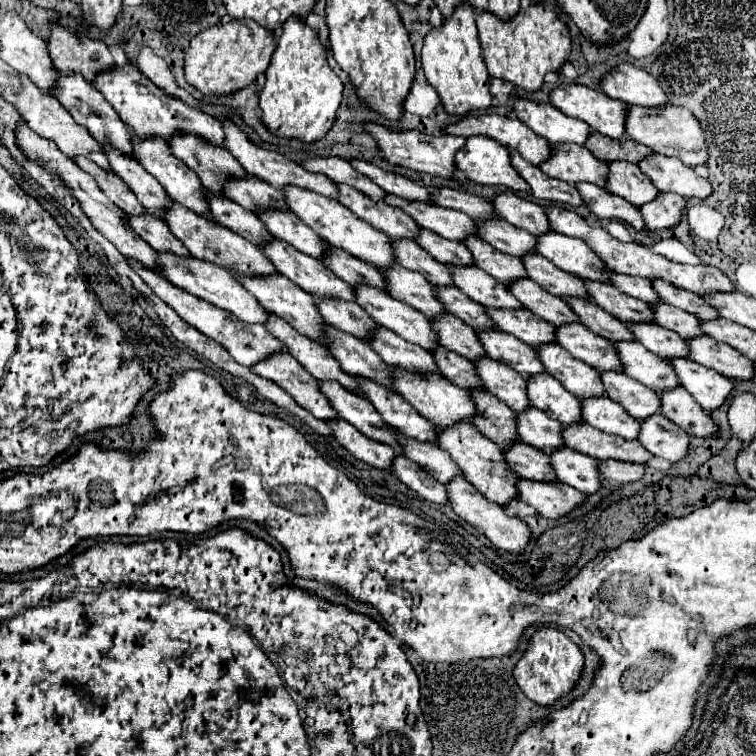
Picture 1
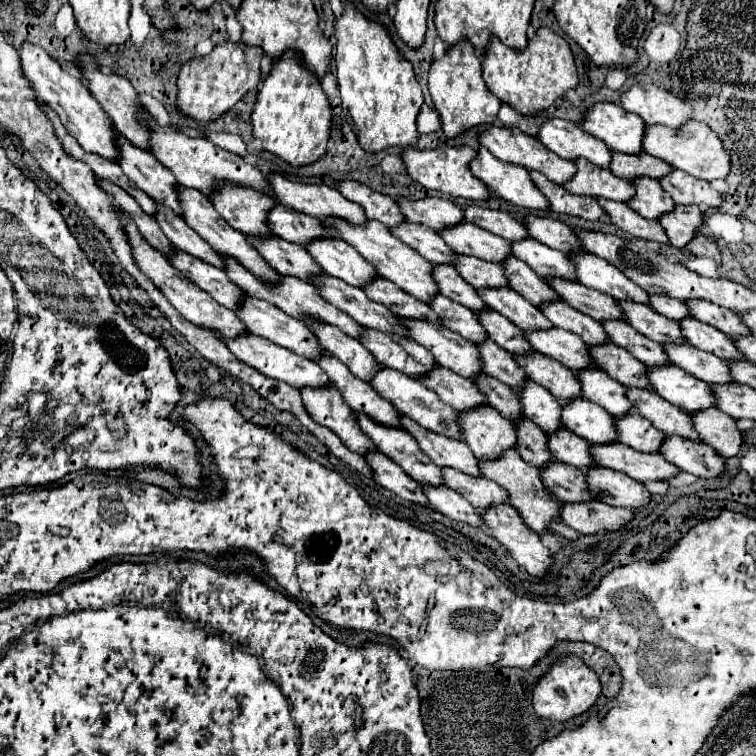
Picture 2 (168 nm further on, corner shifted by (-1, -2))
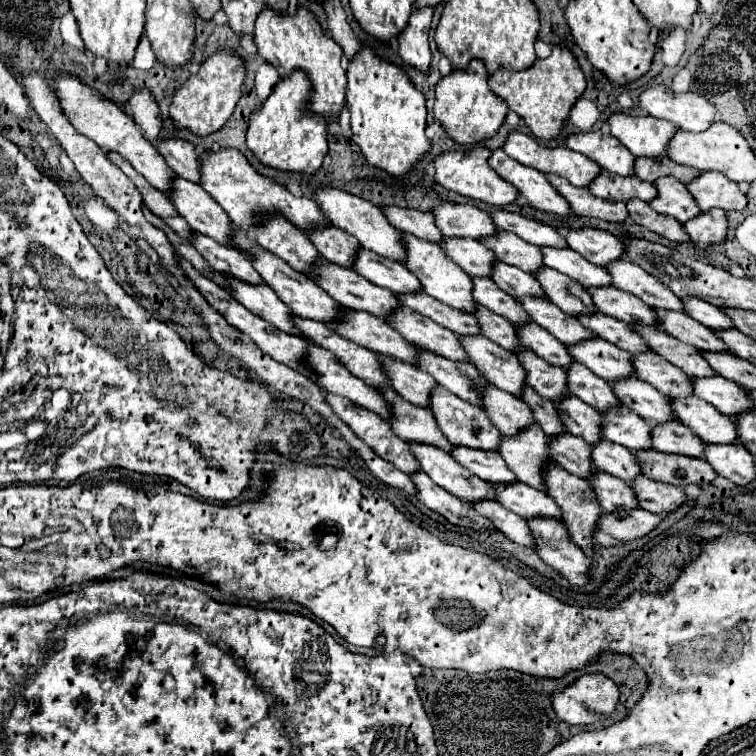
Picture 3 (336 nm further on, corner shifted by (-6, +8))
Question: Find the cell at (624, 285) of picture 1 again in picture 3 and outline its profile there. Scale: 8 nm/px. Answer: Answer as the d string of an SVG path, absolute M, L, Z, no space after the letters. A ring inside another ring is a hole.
M684 298L684 310L688 316L692 316L694 320L702 322L706 328L714 330L714 332L722 332L722 330L730 330L734 328L732 320L724 314L722 308L716 308L704 300L698 298Z

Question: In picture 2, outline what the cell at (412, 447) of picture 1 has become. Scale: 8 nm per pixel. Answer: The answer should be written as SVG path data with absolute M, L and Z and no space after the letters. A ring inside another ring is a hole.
M447 466L441 468L441 474L443 474L445 486L453 488L463 498L467 498L475 506L475 510L481 510L491 504L499 504L499 502L507 500L507 492L499 484L495 484L487 478L481 478L481 476L471 478L467 474L457 472L453 468L447 468Z

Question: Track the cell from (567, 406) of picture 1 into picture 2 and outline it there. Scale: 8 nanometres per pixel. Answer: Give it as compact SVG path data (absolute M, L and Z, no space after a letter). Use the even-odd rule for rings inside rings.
M575 398L561 404L561 422L567 430L579 434L589 444L603 444L603 442L615 442L615 428L613 428L613 416L607 414L601 406Z

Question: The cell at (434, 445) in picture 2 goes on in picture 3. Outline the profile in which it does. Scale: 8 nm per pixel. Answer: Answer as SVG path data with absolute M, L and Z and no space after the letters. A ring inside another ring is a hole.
M454 446L452 456L456 462L460 462L464 468L474 472L486 482L492 484L514 484L518 482L516 476L512 476L510 468L500 460L498 452L484 452L484 450L474 450L474 448L464 448L464 446Z

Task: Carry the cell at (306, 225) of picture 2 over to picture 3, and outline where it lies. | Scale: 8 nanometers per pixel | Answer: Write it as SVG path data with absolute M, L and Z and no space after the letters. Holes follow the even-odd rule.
M332 224L318 232L308 232L308 238L326 260L332 260L332 264L340 264L342 268L352 268L352 260L356 252L360 252L360 242Z

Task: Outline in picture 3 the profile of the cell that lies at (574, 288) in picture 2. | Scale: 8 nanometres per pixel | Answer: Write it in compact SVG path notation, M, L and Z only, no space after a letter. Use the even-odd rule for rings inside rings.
M614 286L606 288L588 288L588 292L594 298L594 304L598 312L618 318L626 324L644 324L644 326L658 326L656 312L644 304L638 296L632 296L624 290L618 290Z

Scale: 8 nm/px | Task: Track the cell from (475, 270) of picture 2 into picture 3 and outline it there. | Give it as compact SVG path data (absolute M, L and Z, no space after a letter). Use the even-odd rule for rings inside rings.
M496 262L494 268L492 268L492 278L504 292L508 292L514 298L524 298L524 296L540 296L540 298L544 298L544 290L540 288L534 274L522 272L516 266Z

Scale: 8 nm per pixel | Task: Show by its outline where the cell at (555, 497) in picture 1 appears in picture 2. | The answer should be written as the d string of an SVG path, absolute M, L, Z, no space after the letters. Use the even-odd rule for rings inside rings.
M601 500L591 502L563 502L559 518L579 534L595 534L599 530L617 530L633 518L633 510L615 508Z

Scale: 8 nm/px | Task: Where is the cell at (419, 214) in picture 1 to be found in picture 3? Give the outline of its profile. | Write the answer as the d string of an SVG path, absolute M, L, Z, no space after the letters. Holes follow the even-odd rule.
M498 232L496 236L492 238L486 238L486 240L480 240L482 244L486 244L488 248L494 250L496 258L500 262L506 262L506 264L512 264L524 272L530 272L534 274L536 268L544 268L544 260L542 260L542 252L540 248L520 240L516 234L512 232Z

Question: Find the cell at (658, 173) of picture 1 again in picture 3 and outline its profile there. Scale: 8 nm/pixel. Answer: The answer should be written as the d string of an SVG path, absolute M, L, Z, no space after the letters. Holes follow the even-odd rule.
M704 172L686 184L686 188L692 192L702 210L722 208L726 212L740 212L746 208L746 194L738 188L736 182L728 180L720 172Z

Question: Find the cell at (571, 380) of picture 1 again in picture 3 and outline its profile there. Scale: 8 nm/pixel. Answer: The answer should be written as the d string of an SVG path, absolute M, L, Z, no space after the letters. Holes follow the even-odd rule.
M632 376L628 380L614 382L612 386L622 404L626 404L646 422L664 424L668 420L676 420L676 414L672 412L672 398L660 394L648 382L642 382Z

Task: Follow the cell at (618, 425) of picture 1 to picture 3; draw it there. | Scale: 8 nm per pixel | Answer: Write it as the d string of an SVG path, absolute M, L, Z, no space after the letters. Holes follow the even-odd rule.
M666 422L654 426L652 444L658 452L672 452L692 458L704 458L704 448L706 448L706 442L700 440L682 422Z

